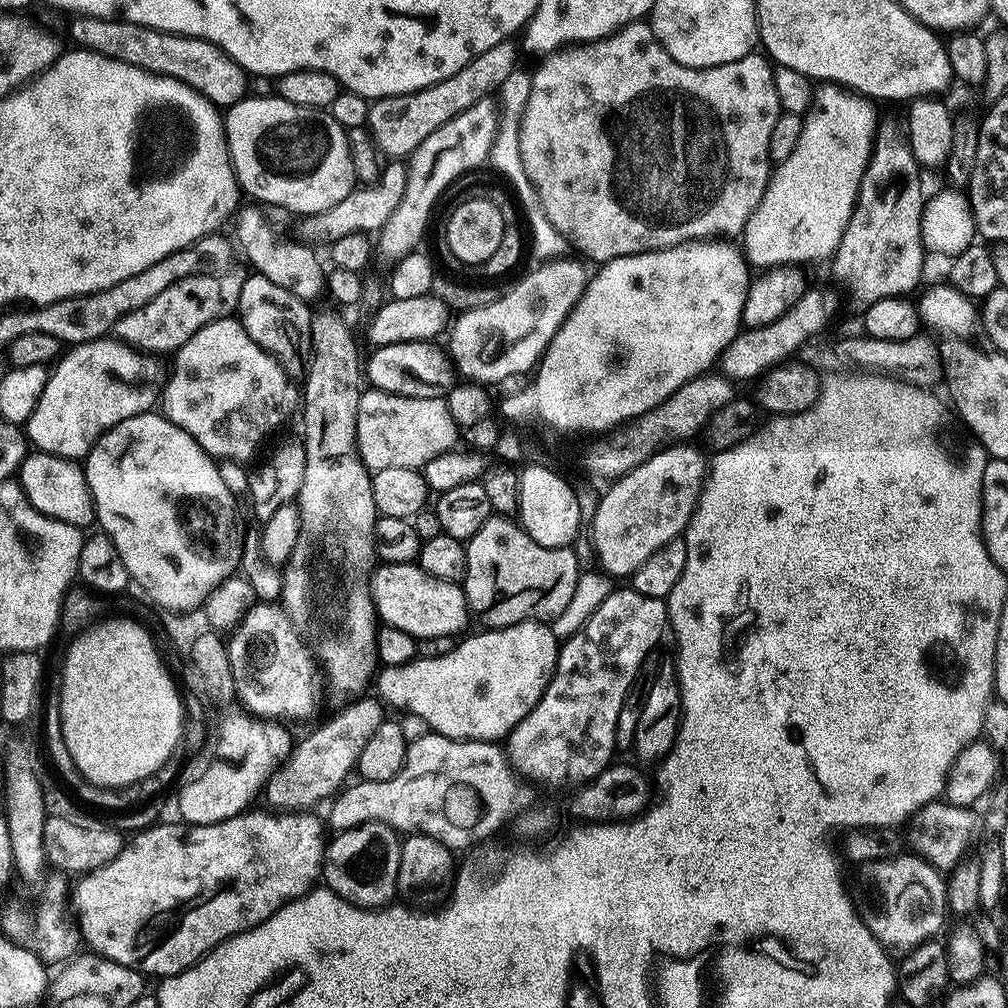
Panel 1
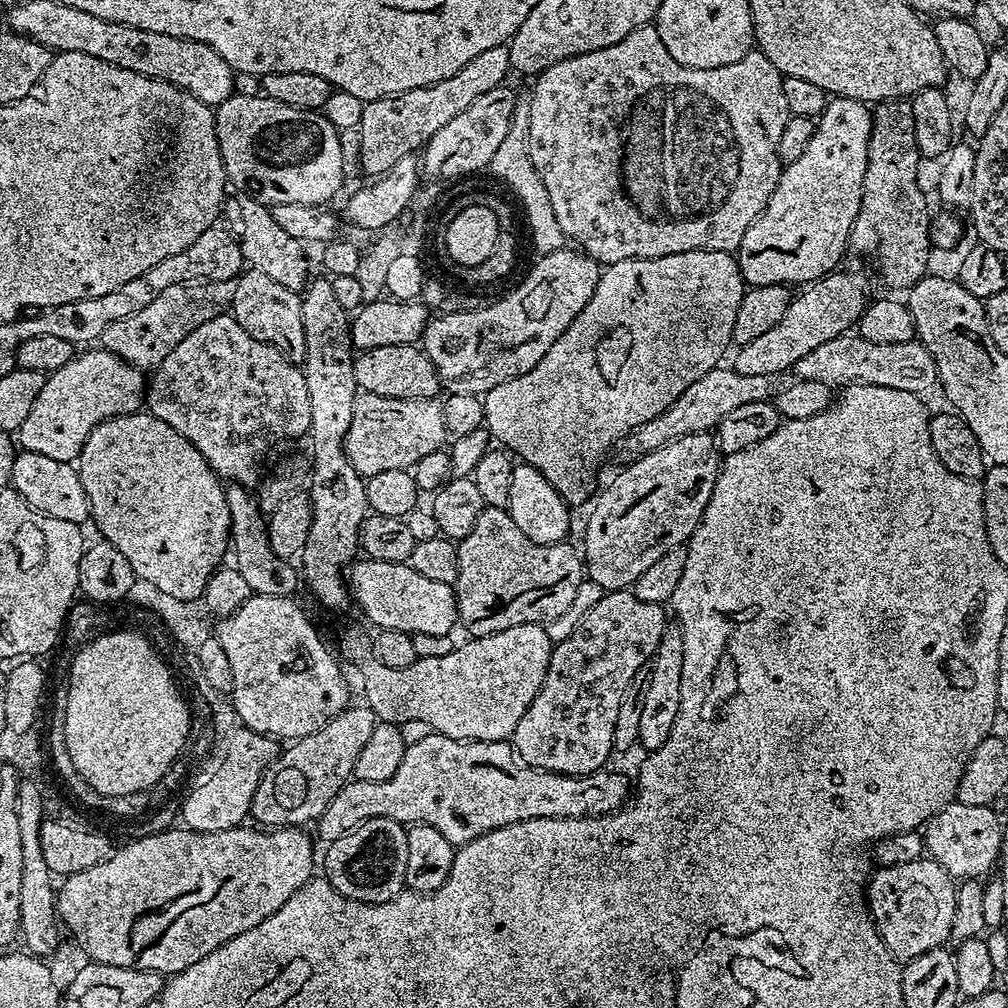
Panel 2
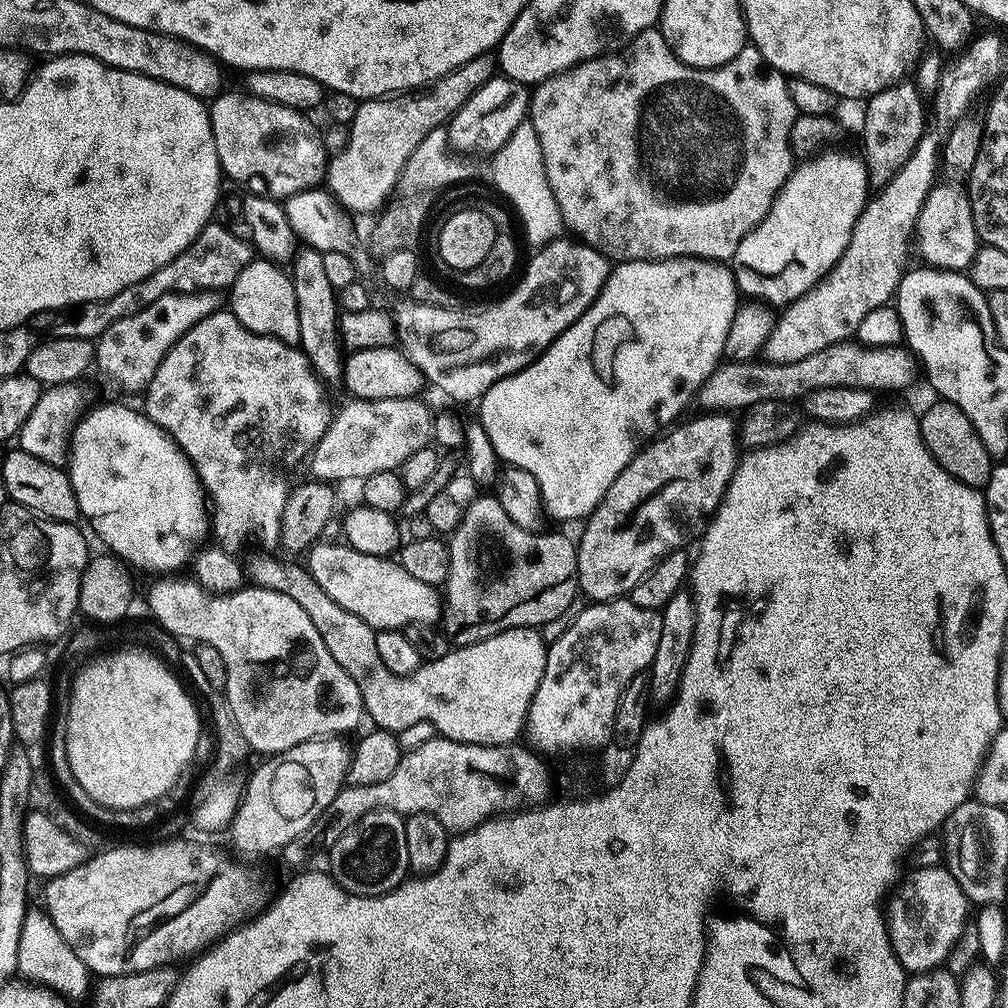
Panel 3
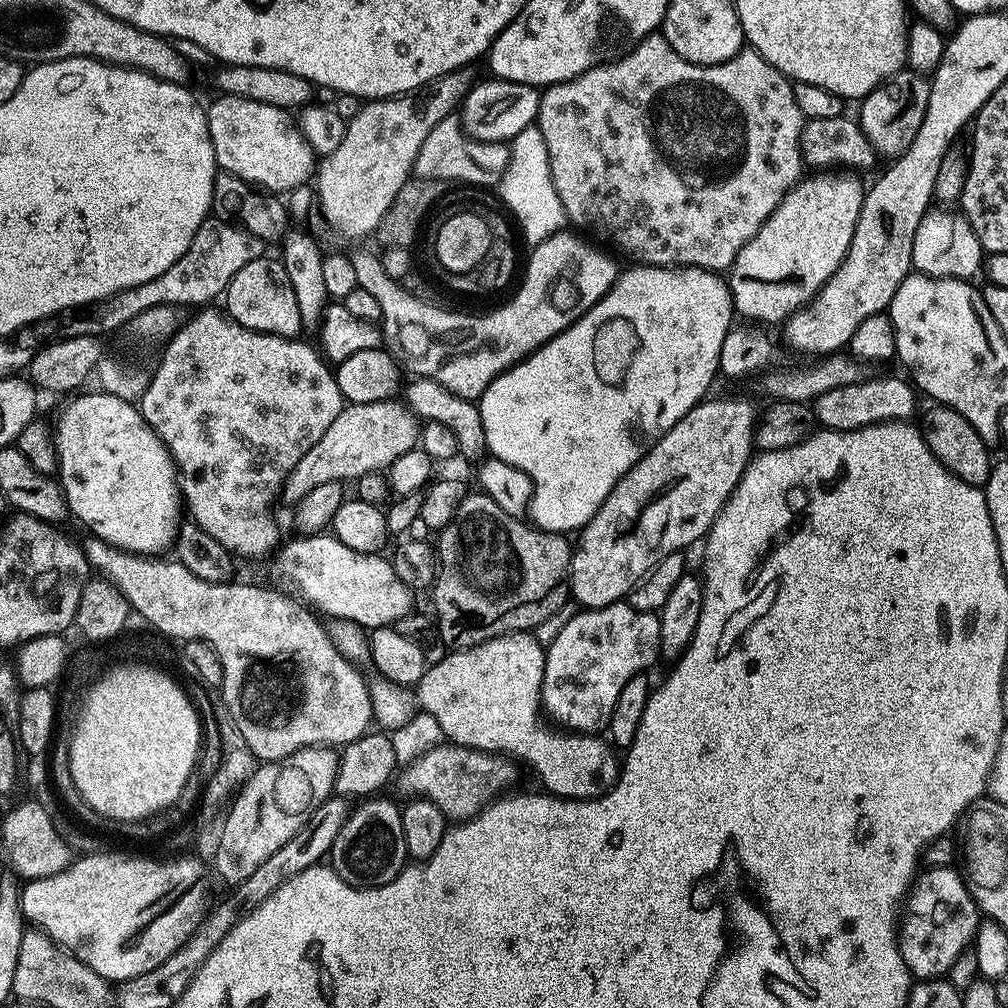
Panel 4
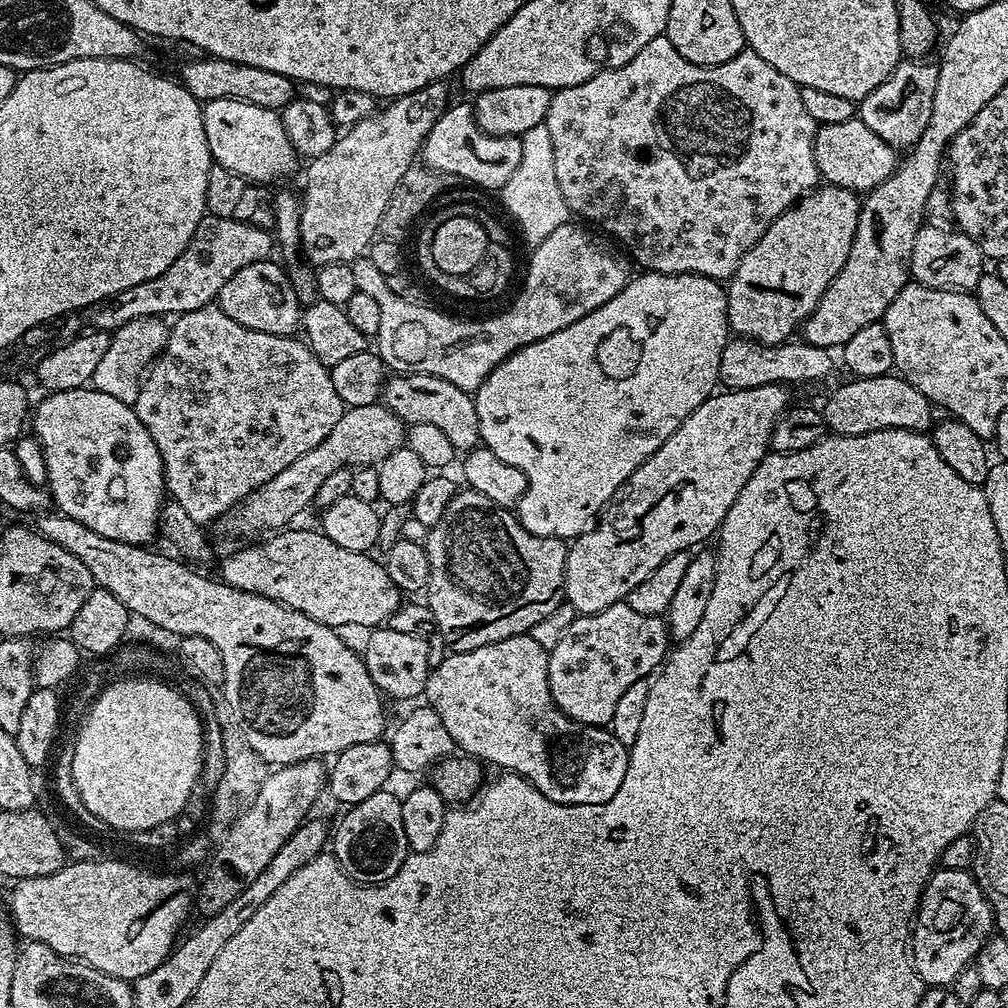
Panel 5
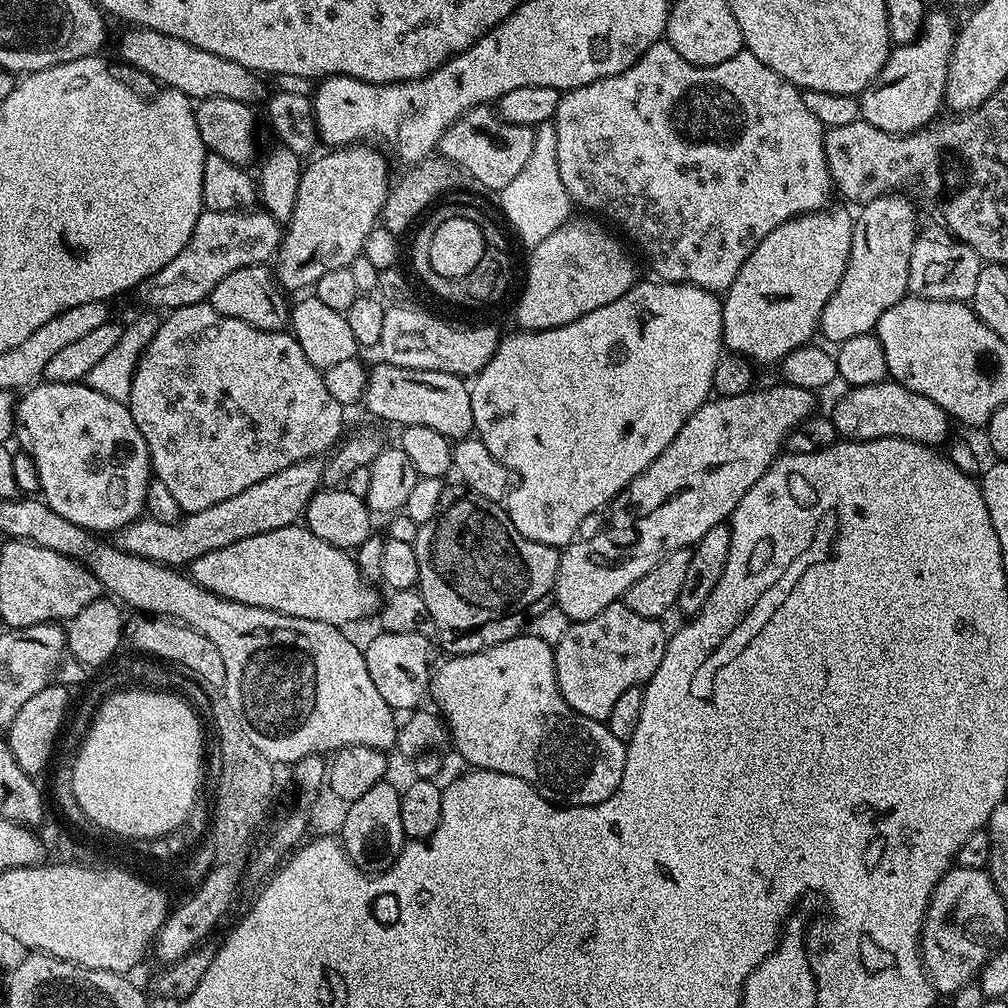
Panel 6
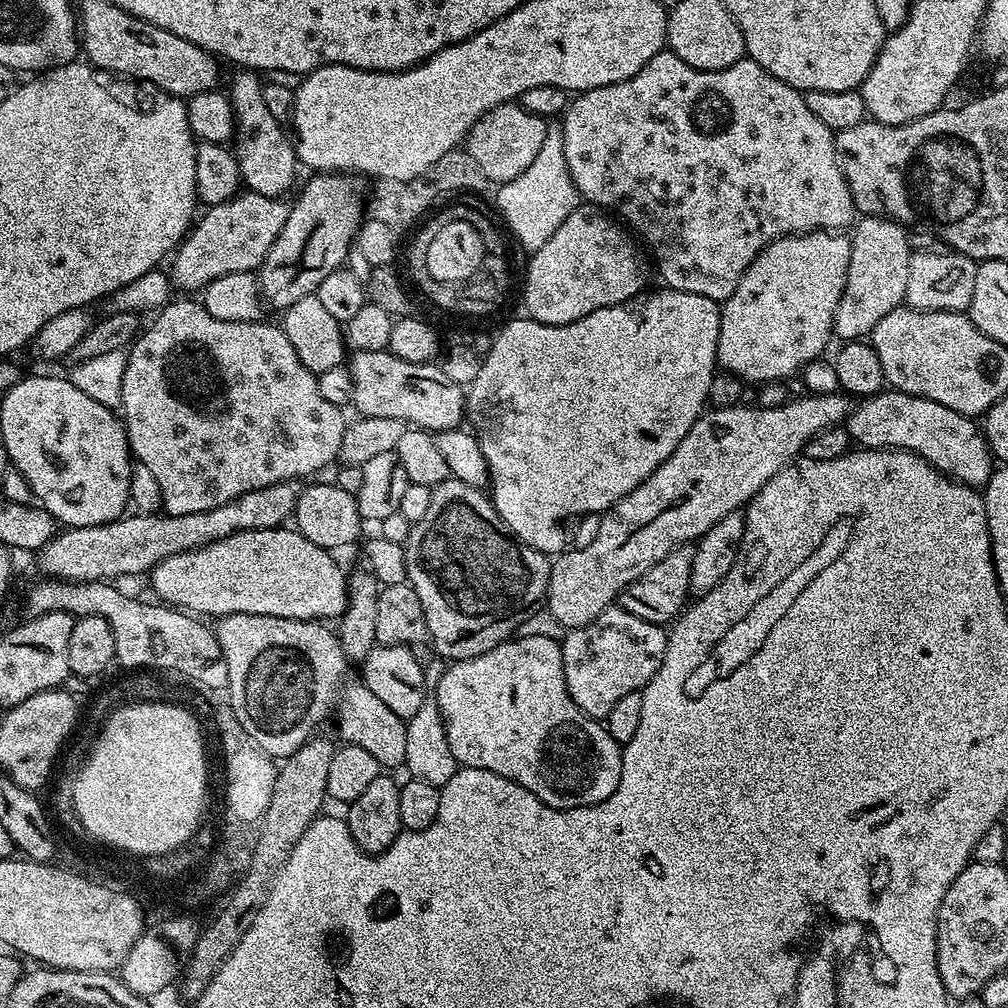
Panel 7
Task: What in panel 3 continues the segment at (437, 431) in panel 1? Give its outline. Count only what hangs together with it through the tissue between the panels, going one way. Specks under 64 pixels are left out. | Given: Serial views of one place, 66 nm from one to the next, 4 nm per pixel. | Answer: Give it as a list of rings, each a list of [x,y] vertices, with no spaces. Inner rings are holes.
[[[390,398],[389,400],[357,400],[349,399],[349,404],[341,410],[340,414],[331,419],[326,434],[316,443],[316,447],[310,453],[310,464],[312,460],[312,472],[317,481],[320,482],[337,482],[336,480],[356,480],[363,482],[370,474],[378,474],[379,472],[396,472],[403,469],[406,458],[410,458],[418,450],[429,447],[434,440],[434,412],[431,412],[426,405],[423,404],[423,399],[420,398]]]

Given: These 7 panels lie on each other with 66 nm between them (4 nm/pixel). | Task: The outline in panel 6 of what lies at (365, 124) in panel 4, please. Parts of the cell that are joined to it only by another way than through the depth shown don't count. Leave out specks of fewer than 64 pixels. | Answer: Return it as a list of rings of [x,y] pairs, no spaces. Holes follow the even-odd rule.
[[[357,142],[347,146],[336,146],[325,156],[320,156],[312,165],[300,173],[298,202],[294,202],[294,214],[288,220],[279,249],[274,257],[276,281],[285,293],[293,294],[299,288],[311,289],[329,270],[347,268],[364,250],[364,240],[372,228],[377,227],[390,189],[388,160],[379,147]]]

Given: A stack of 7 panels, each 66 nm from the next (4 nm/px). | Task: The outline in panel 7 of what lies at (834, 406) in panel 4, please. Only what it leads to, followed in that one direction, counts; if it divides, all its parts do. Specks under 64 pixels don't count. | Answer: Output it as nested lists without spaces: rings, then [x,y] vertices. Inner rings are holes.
[[[895,390],[875,392],[872,396],[863,397],[857,404],[860,405],[857,408],[855,405],[849,411],[846,421],[848,439],[853,445],[860,448],[899,448],[906,452],[915,452],[945,476],[951,476],[953,480],[959,480],[969,486],[983,486],[992,477],[994,464],[990,459],[990,449],[983,431],[973,417],[958,414],[938,402],[930,402],[930,398],[911,396]]]

